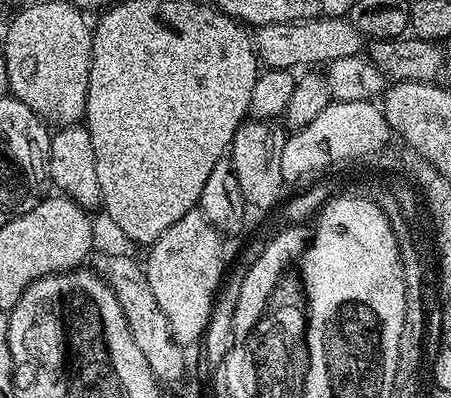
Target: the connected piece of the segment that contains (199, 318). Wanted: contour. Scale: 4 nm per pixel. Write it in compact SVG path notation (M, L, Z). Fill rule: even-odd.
M200 212L185 214L163 236L159 236L148 247L149 255L143 258L145 275L151 283L151 292L159 300L159 308L171 324L171 332L176 342L200 343L208 328L212 315L214 298L223 285L226 273L225 246L223 235L205 219Z

